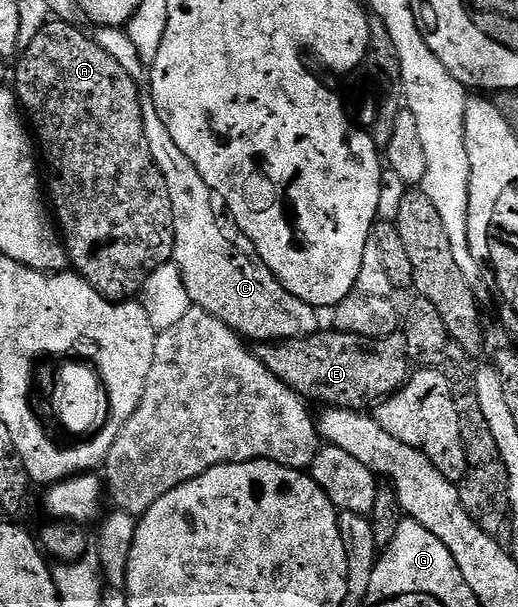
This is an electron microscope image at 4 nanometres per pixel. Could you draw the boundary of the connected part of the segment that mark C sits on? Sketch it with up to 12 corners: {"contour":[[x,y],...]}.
{"contour":[[142,102],[191,306],[254,343],[319,332]]}

